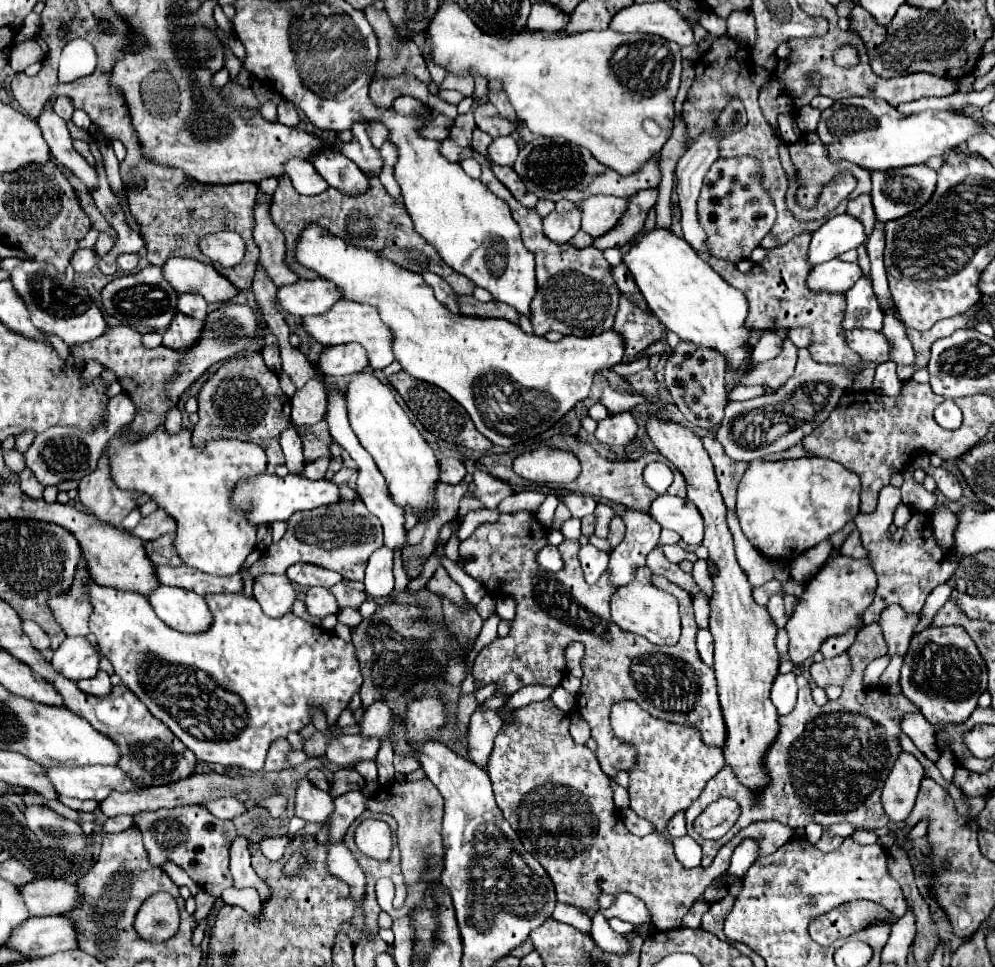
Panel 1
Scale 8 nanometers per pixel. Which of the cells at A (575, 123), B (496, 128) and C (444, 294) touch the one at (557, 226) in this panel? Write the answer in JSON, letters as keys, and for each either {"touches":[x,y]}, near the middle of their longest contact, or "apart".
{"A":"apart","B":"apart","C":"apart"}

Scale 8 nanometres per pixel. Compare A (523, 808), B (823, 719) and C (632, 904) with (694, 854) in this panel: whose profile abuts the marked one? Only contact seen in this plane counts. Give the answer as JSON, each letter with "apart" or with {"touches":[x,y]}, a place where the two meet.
{"A":{"touches":[679,860]},"B":{"touches":[699,846]},"C":"apart"}

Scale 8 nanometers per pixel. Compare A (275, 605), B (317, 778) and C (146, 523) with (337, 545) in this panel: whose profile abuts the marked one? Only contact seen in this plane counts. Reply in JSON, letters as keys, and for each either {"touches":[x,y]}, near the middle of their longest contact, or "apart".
{"A":{"touches":[270,573]},"B":"apart","C":"apart"}

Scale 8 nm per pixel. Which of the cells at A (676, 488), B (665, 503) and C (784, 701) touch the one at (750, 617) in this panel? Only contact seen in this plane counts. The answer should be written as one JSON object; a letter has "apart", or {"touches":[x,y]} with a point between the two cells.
{"A":{"touches":[683,477]},"B":{"touches":[699,514]},"C":{"touches":[770,696]}}

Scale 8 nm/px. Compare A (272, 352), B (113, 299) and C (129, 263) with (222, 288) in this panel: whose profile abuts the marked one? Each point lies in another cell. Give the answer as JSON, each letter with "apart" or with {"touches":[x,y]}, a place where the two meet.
{"A":"apart","B":{"touches":[167,281]},"C":"apart"}

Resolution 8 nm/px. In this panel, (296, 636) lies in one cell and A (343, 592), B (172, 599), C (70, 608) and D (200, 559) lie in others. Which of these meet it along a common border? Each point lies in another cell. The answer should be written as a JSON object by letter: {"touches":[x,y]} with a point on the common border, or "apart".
{"A":"apart","B":{"touches":[176,628]},"C":{"touches":[89,602]},"D":"apart"}

